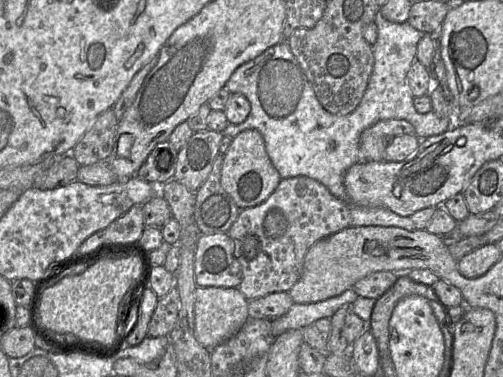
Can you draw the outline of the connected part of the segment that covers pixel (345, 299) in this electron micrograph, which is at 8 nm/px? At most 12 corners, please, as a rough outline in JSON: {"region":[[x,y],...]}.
{"region":[[348,289],[323,301],[293,303],[271,320],[272,338],[330,319],[359,296]]}

